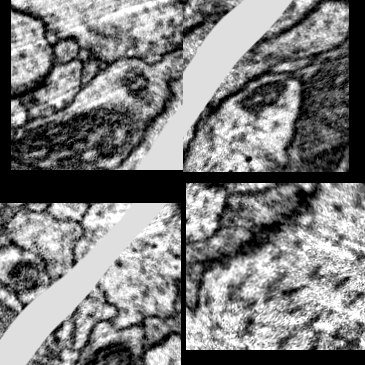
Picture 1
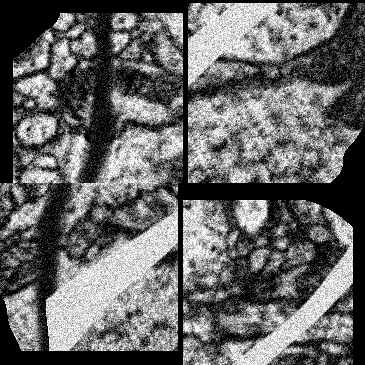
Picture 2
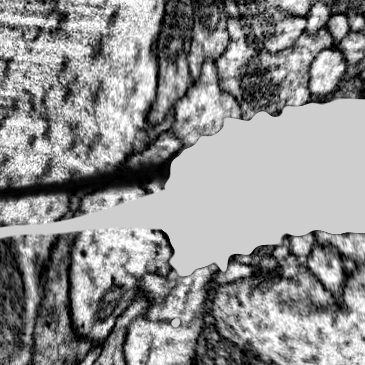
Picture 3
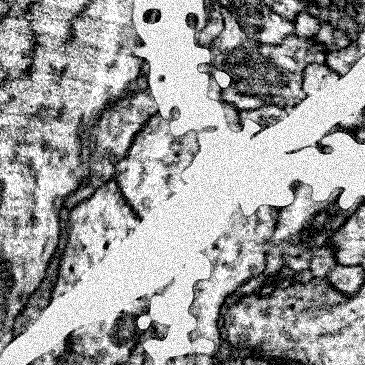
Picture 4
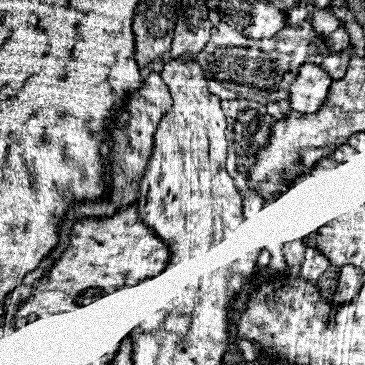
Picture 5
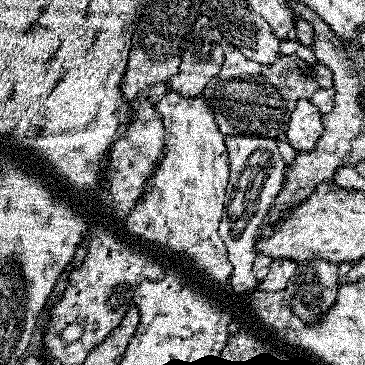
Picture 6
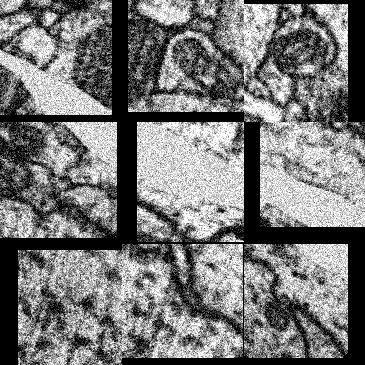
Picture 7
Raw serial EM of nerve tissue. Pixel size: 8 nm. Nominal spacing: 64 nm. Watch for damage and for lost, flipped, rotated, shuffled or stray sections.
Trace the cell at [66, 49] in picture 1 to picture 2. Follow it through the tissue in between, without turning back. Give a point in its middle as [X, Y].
[122, 18]

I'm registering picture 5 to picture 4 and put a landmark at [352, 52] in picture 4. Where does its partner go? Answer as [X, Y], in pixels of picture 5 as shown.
[355, 49]

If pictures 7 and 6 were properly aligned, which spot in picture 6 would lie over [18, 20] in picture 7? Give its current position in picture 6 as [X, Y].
[276, 14]

